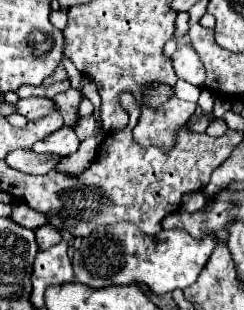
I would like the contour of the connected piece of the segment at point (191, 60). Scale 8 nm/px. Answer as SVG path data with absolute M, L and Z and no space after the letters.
M180 45L178 51L172 55L172 63L176 69L176 75L196 87L202 87L204 83L204 65L200 63L200 57L196 51L192 51L192 45Z

